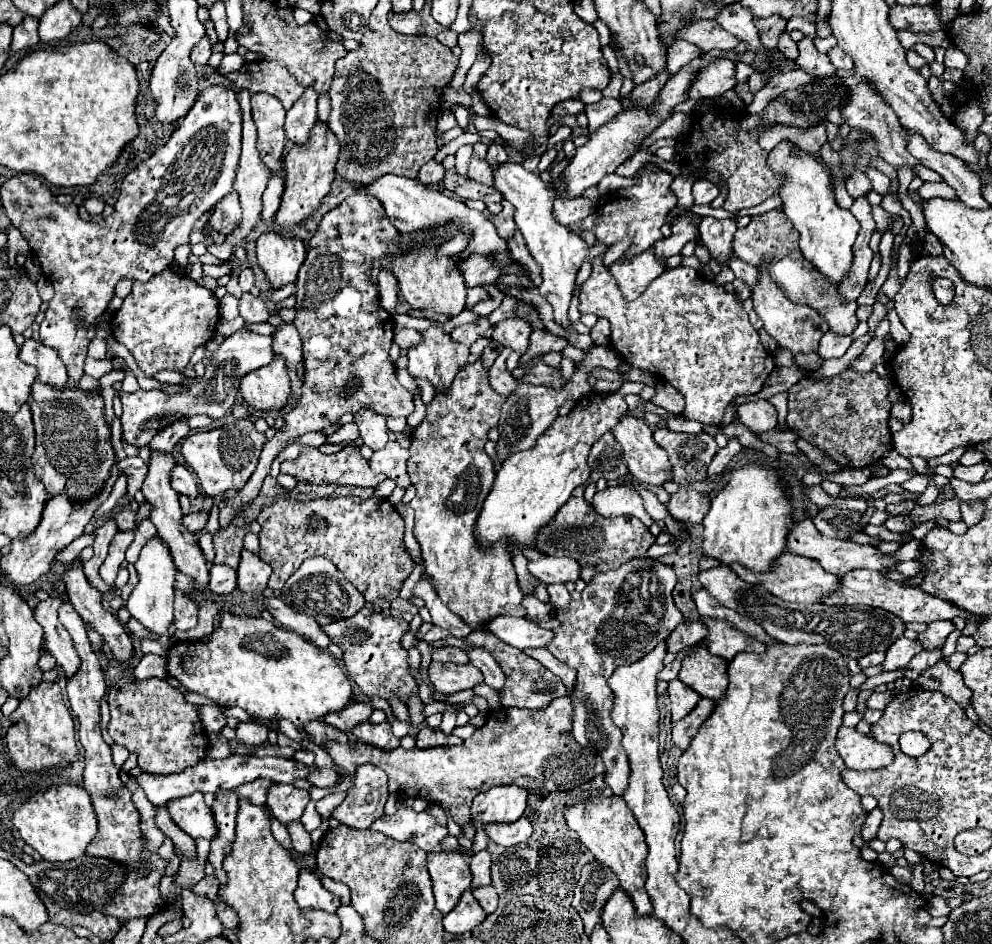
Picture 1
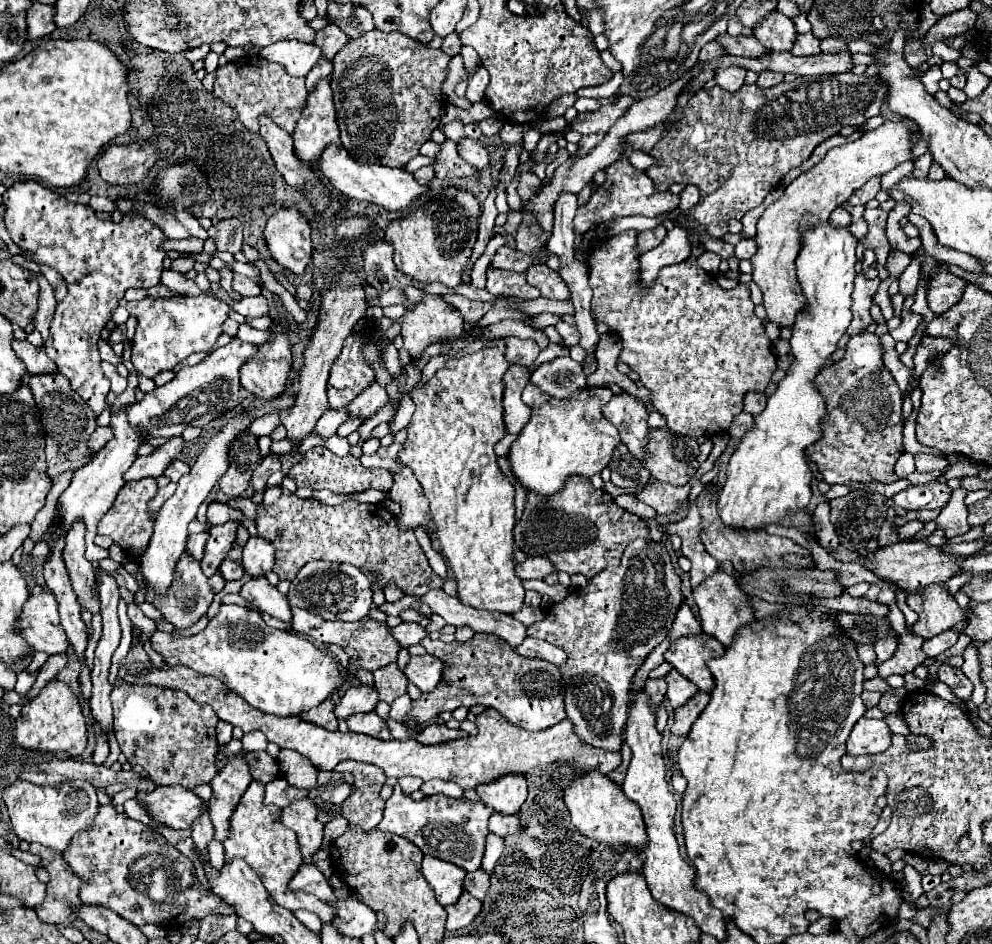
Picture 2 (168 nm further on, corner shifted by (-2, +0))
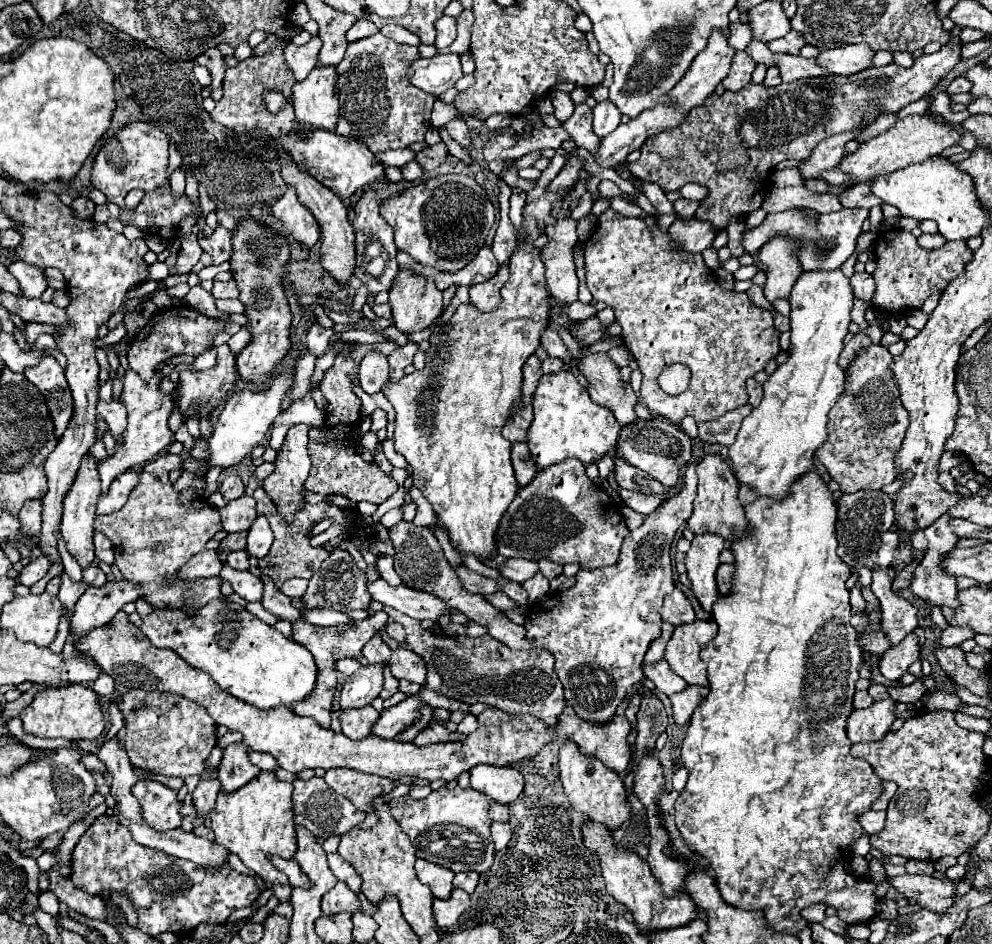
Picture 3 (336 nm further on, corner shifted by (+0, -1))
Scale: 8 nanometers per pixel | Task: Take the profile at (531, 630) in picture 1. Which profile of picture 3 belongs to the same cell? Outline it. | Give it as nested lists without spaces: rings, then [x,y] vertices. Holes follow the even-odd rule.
[[[377,579],[375,583],[367,583],[367,591],[373,601],[379,601],[387,607],[393,607],[417,621],[431,619],[437,621],[447,605],[435,595],[427,595],[425,591],[411,591],[406,585],[391,587],[385,579]]]

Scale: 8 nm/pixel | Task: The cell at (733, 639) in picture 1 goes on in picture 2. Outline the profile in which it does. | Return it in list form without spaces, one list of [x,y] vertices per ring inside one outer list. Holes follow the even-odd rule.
[[[721,568],[717,570],[717,574],[713,578],[709,578],[709,582],[703,582],[701,586],[697,586],[697,590],[693,590],[693,598],[699,606],[699,620],[701,620],[703,632],[707,636],[719,640],[723,644],[723,648],[731,646],[731,642],[735,640],[735,634],[741,626],[753,624],[753,620],[755,620],[749,602],[745,602],[745,594],[735,584],[735,576],[721,572]]]

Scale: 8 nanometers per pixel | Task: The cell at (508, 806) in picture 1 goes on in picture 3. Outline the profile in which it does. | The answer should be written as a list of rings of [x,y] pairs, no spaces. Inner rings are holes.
[[[475,765],[471,771],[471,787],[485,793],[489,799],[509,805],[523,791],[523,775],[513,767]]]

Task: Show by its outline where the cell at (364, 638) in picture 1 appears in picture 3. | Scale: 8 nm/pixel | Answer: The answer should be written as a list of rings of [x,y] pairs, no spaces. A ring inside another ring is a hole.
[[[261,575],[261,581],[263,581],[263,599],[261,599],[261,605],[263,605],[267,611],[271,611],[273,615],[279,615],[279,617],[285,619],[285,621],[291,621],[291,623],[299,621],[299,619],[301,619],[299,611],[291,605],[291,599],[285,597],[285,595],[273,585],[271,577]]]

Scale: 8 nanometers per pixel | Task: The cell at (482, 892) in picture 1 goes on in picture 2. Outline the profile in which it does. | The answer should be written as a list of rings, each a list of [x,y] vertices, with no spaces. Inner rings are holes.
[[[475,870],[475,872],[469,872],[465,876],[465,882],[463,882],[463,888],[475,896],[477,900],[483,900],[487,890],[489,890],[489,876],[483,872],[483,870]]]

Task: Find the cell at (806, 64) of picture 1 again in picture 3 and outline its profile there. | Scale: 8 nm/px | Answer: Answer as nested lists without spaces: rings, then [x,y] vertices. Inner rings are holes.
[[[789,31],[785,37],[767,43],[767,47],[771,51],[775,51],[775,53],[789,53],[789,55],[799,55],[799,49],[803,45],[805,45],[805,39],[797,31]]]

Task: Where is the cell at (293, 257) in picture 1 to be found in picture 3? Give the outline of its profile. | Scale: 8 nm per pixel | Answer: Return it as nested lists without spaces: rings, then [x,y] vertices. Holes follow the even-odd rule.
[[[287,187],[285,195],[273,205],[273,213],[277,219],[281,219],[281,223],[293,233],[293,237],[299,243],[303,243],[305,247],[311,247],[317,243],[319,223],[311,215],[311,211],[307,211],[307,207],[299,203],[295,187]]]

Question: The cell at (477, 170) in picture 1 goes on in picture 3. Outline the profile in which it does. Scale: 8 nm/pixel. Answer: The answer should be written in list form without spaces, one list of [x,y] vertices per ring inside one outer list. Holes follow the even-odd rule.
[[[451,119],[447,125],[447,131],[449,135],[463,147],[463,149],[469,149],[471,147],[471,137],[469,137],[469,127],[461,121],[461,119]]]

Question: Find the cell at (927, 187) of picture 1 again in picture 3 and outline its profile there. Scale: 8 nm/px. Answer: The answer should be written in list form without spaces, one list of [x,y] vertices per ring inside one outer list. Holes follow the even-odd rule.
[[[923,233],[917,238],[917,242],[921,247],[932,250],[942,247],[947,242],[947,240],[940,233],[933,236],[931,234]]]

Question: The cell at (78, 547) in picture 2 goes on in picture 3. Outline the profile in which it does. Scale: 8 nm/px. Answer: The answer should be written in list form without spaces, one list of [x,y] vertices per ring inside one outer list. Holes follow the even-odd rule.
[[[87,453],[81,459],[81,465],[77,469],[75,481],[71,483],[65,499],[63,499],[63,519],[61,519],[61,533],[67,543],[69,553],[79,561],[81,567],[89,567],[95,559],[93,553],[93,519],[95,519],[95,505],[97,499],[101,497],[101,483],[99,483],[99,473],[97,473],[97,461]]]

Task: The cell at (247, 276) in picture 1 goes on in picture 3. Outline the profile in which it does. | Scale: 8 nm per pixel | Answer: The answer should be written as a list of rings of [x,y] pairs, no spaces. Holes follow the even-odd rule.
[[[227,281],[227,283],[213,283],[211,295],[215,299],[237,299],[239,297],[239,289],[235,287],[235,281]]]

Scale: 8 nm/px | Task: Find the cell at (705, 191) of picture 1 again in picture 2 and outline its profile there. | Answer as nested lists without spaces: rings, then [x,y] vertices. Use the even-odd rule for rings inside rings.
[[[687,186],[679,196],[681,196],[679,208],[689,210],[689,208],[693,208],[699,202],[699,188],[697,186]]]

